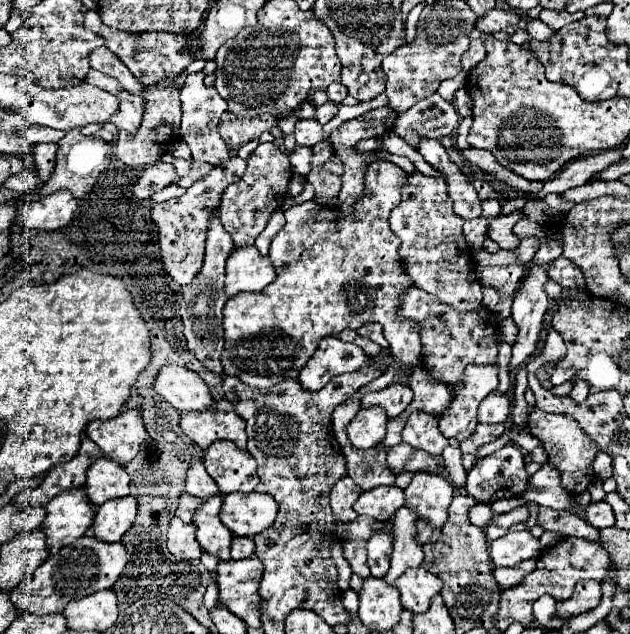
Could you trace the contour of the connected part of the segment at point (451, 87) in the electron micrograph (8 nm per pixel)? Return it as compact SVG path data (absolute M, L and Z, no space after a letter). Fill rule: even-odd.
M461 72L457 78L453 78L453 80L445 80L441 86L439 86L439 94L449 102L449 104L453 104L453 98L455 98L455 92L463 86L463 82L465 82L465 72Z

